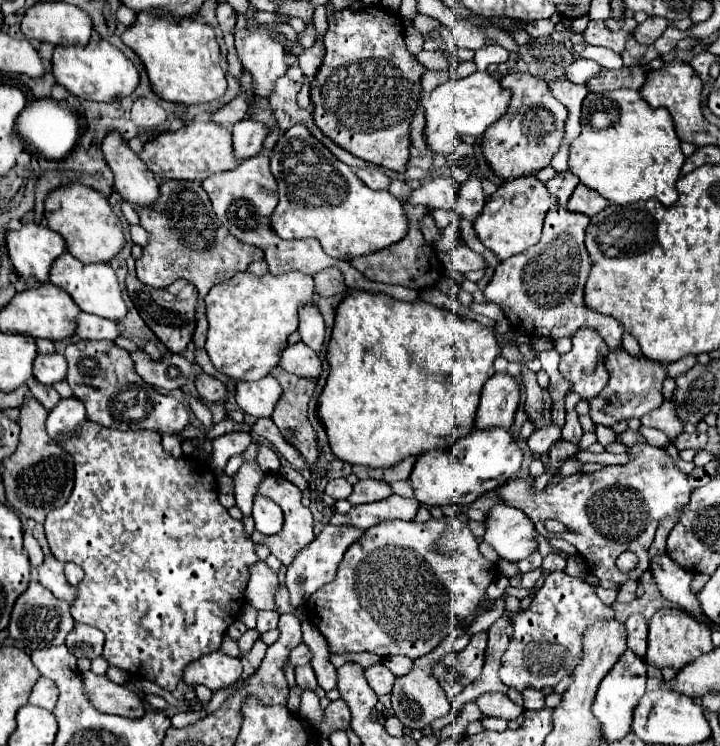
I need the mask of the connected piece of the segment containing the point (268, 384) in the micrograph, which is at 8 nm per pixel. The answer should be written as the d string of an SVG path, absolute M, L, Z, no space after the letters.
M266 375L258 381L242 381L236 385L238 407L254 417L270 417L280 395L282 387L272 375Z

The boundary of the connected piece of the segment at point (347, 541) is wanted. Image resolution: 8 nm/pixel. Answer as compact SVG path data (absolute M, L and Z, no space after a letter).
M326 525L322 529L322 533L306 547L302 549L302 553L298 553L294 557L294 561L288 565L288 573L286 573L286 587L290 591L290 599L292 599L292 605L294 607L300 607L308 597L310 593L314 593L318 587L334 581L336 577L336 569L342 561L342 555L346 553L346 549L356 541L360 539L364 531L362 529L356 529L356 527L334 527L334 525Z

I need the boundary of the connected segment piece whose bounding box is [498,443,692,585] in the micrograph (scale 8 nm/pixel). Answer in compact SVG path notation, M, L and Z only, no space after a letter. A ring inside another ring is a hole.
M640 443L630 449L630 455L634 461L626 465L608 465L594 473L576 473L544 491L532 489L534 477L530 475L526 479L510 479L498 489L498 497L506 505L522 509L544 537L546 519L556 519L570 527L570 531L560 537L576 547L590 571L598 579L608 579L622 585L628 579L640 579L640 575L648 569L648 547L654 541L658 521L674 515L678 507L684 507L692 493L688 475L678 471L664 449ZM626 551L638 557L636 569L628 573L616 567L618 555Z

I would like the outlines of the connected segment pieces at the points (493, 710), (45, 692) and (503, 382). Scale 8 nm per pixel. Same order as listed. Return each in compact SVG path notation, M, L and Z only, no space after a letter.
M484 693L482 697L476 699L478 707L482 709L482 715L486 717L502 717L506 721L512 721L520 717L524 707L516 705L508 695L504 693Z
M40 677L34 685L34 689L32 689L30 703L52 711L56 707L56 699L58 699L58 687L54 685L54 681L50 681L46 677Z
M494 373L482 389L474 423L476 429L492 429L492 427L510 429L518 401L520 401L518 383L506 373Z

